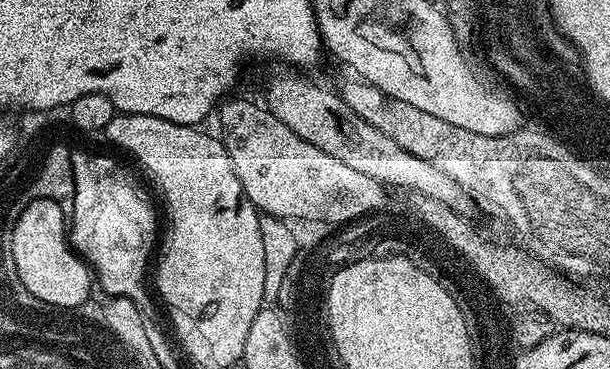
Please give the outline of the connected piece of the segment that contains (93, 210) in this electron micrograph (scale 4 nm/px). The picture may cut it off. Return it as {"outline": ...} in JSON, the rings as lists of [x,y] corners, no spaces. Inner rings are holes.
{"outline":[[[73,152],[73,169],[75,170],[75,206],[71,217],[71,243],[78,256],[89,265],[92,275],[101,283],[101,288],[106,292],[106,297],[131,299],[138,305],[144,305],[145,302],[145,271],[150,271],[151,260],[149,264],[149,251],[153,248],[153,243],[157,240],[157,212],[153,209],[153,204],[149,201],[149,196],[145,193],[145,188],[116,160],[113,156],[100,156],[97,152]]]}

